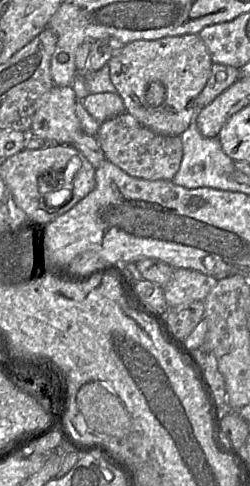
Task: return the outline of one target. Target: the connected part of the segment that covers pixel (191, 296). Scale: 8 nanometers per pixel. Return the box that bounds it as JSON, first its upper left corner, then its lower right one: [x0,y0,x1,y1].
[163,269,217,308]

